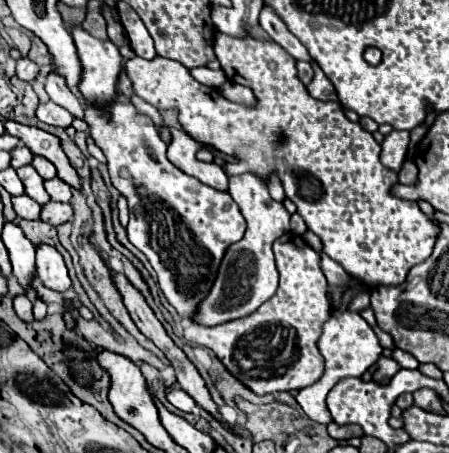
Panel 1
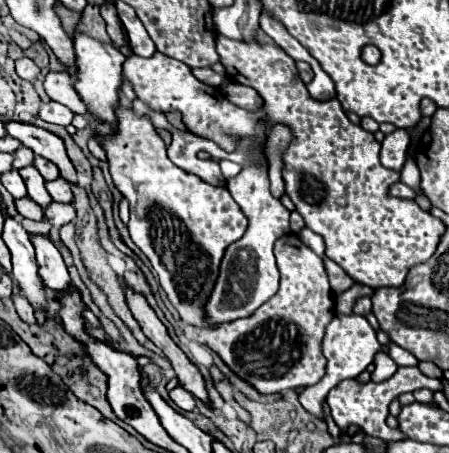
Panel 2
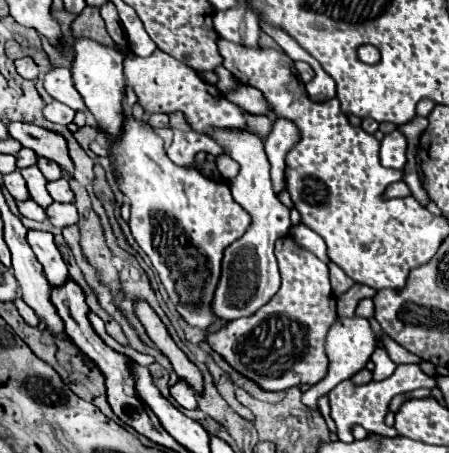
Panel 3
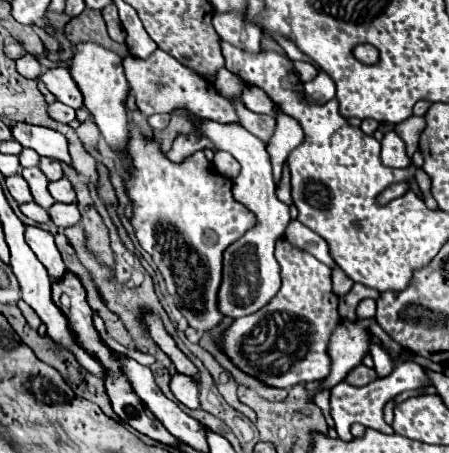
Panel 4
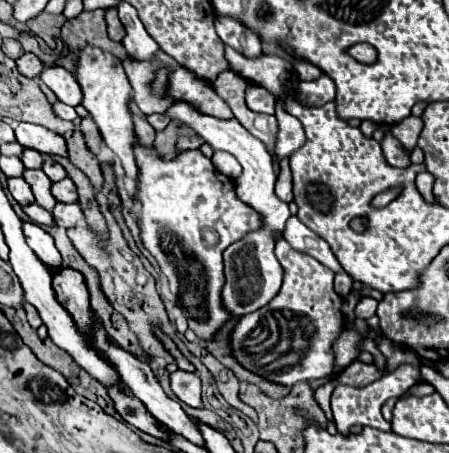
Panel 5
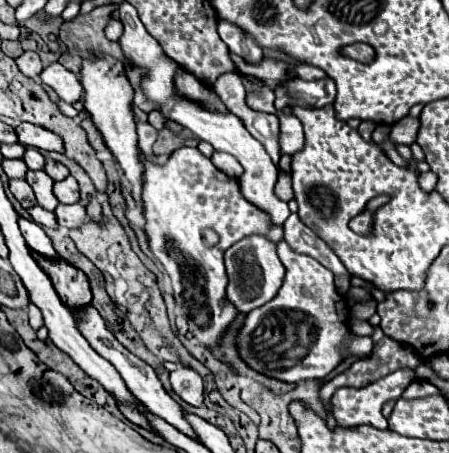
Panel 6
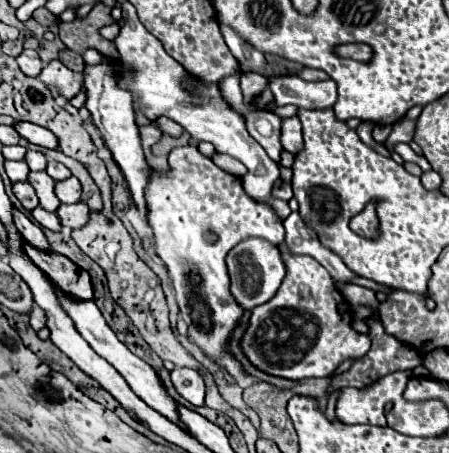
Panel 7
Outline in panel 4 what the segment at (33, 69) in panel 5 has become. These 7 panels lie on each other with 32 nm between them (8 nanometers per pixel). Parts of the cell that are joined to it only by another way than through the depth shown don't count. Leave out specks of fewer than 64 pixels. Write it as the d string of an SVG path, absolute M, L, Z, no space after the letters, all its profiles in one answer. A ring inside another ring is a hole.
M26 54L26 56L18 58L18 60L16 60L16 68L18 68L18 72L20 72L24 78L32 78L32 80L36 80L36 78L42 74L42 68L40 68L38 60L36 60L32 54Z

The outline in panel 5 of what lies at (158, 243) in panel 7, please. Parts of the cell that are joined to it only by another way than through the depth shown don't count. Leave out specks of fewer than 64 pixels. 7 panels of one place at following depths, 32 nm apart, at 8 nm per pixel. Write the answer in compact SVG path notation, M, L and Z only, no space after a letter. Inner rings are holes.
M136 140L134 156L138 164L134 200L140 202L140 240L168 278L170 290L176 296L176 304L182 308L188 326L198 338L212 338L212 334L230 318L220 302L224 286L222 252L232 242L260 228L262 220L250 206L236 198L234 182L220 174L200 150L184 152L176 160L166 162L154 146L146 148ZM204 232L218 234L218 242L208 244L202 236Z

